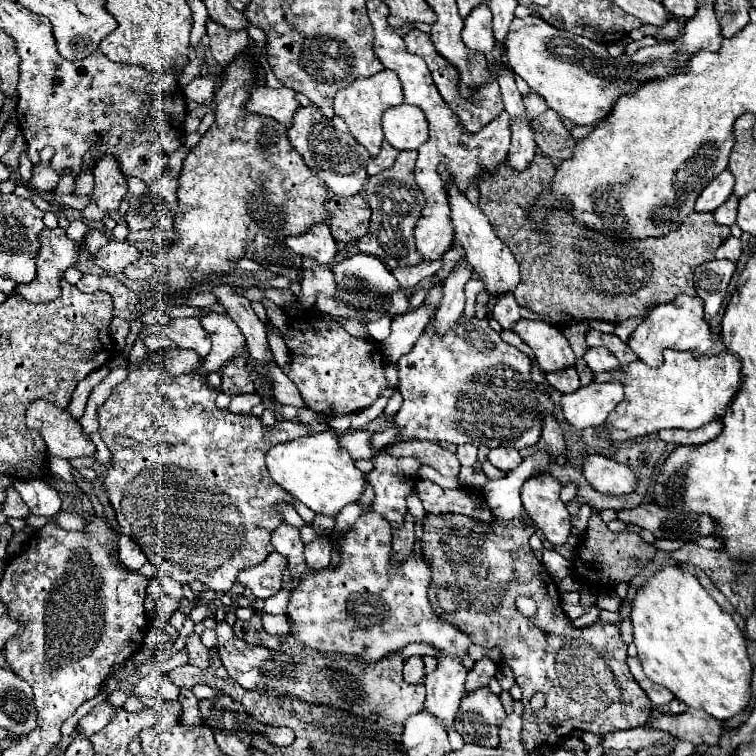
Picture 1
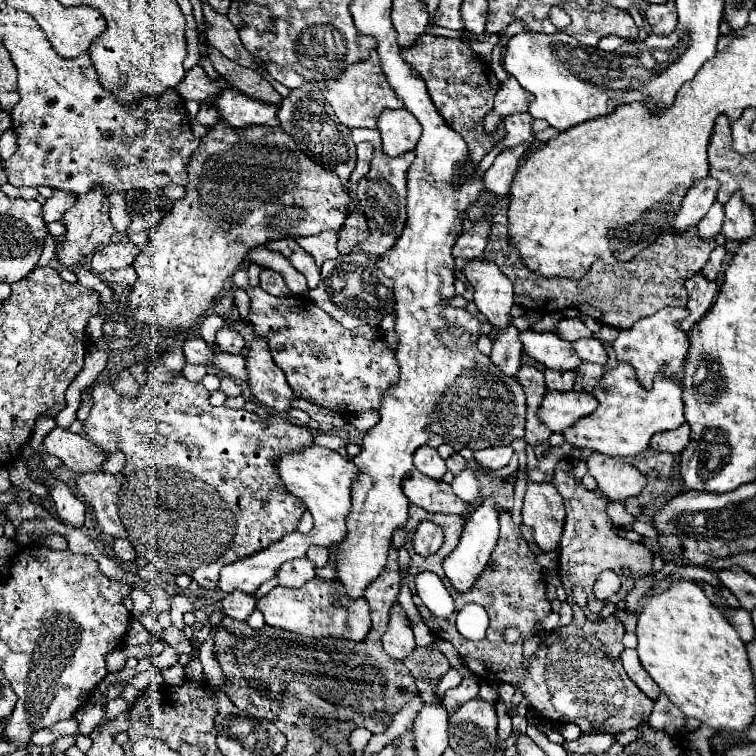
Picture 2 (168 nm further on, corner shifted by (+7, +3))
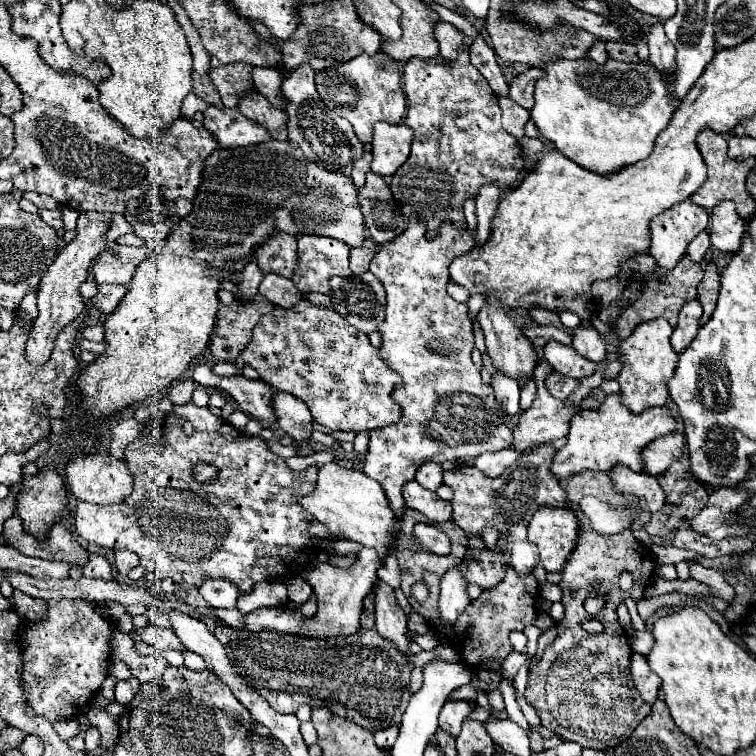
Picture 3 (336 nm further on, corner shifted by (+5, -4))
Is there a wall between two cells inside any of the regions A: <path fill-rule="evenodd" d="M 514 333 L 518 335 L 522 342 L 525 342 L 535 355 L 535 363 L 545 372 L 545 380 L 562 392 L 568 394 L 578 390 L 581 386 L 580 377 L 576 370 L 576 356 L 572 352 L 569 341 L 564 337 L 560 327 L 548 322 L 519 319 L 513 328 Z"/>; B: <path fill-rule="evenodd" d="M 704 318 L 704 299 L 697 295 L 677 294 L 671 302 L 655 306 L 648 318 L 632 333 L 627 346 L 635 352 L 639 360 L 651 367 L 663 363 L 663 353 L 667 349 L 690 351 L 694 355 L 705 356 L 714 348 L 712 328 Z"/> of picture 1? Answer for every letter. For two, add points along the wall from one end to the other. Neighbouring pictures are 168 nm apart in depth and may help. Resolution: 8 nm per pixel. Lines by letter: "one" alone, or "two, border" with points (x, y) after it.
A: two, border (574, 366), (568, 365), (545, 373)
B: one

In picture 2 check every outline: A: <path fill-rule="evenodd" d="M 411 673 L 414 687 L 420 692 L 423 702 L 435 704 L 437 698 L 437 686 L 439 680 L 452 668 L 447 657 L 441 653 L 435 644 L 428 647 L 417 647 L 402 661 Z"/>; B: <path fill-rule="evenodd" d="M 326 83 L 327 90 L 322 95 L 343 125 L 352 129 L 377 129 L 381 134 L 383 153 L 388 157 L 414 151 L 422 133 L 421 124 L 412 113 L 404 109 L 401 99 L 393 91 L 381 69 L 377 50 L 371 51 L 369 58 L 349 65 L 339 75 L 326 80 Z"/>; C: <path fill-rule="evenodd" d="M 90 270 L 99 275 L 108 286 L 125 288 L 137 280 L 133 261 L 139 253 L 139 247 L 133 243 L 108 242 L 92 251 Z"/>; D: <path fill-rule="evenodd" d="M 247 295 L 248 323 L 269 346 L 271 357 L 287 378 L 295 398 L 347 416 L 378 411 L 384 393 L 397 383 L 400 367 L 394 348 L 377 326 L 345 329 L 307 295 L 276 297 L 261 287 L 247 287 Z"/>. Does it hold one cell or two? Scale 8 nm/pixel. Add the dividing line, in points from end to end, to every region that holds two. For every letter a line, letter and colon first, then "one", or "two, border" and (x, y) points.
A: one
B: two, border (403, 108), (385, 109), (376, 118), (376, 128)
C: two, border (132, 266), (125, 266), (120, 269), (107, 269), (98, 274)
D: one

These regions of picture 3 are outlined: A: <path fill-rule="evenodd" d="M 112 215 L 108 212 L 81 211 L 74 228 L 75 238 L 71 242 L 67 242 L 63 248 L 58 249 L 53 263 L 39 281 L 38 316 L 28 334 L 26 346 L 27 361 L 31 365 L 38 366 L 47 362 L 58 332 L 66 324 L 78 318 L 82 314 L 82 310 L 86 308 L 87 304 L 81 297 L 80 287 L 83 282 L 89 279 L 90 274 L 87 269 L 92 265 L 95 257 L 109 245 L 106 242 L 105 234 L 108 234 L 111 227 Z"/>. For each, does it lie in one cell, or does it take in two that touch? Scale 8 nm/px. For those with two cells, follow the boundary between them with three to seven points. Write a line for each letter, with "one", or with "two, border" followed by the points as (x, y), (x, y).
A: one

